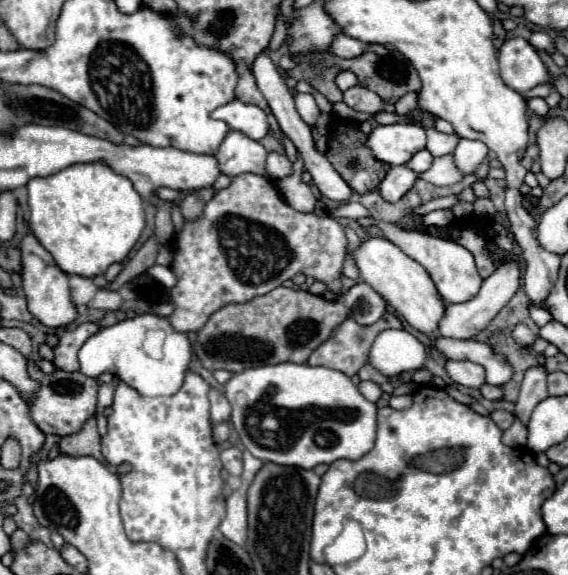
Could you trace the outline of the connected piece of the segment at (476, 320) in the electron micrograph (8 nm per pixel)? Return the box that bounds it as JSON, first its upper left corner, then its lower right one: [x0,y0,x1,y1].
[439,262,519,340]

